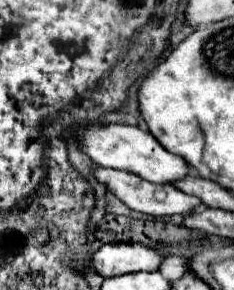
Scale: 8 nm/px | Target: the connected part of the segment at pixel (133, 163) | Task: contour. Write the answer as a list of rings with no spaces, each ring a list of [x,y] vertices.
[[[86,125],[78,131],[82,151],[100,167],[136,173],[152,183],[176,183],[192,173],[192,167],[180,157],[166,151],[150,131],[130,125]]]

